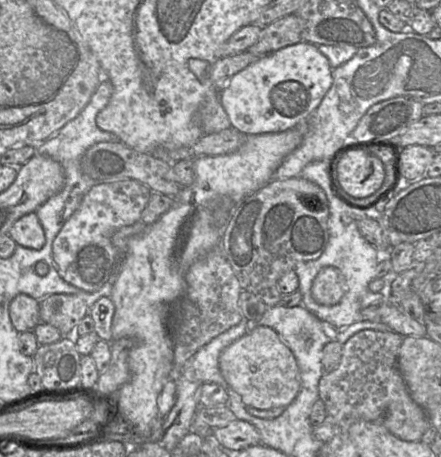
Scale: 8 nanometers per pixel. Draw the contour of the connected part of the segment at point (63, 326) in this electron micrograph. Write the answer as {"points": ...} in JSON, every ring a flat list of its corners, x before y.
{"points":[[52,294,39,303,40,321,56,327,63,337,76,343,75,327,89,315,90,308,77,295]]}

